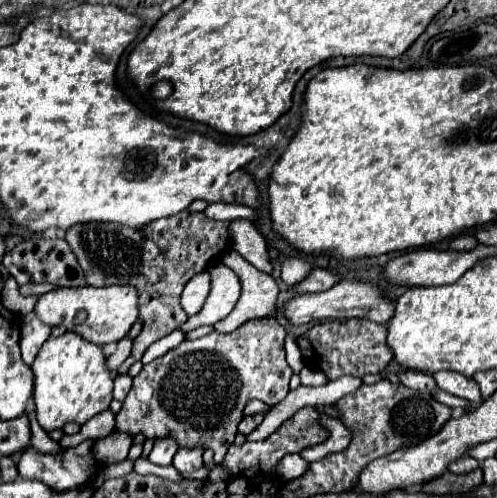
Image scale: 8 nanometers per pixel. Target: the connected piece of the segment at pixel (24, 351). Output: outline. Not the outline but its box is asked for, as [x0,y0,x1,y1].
[21,313,51,365]

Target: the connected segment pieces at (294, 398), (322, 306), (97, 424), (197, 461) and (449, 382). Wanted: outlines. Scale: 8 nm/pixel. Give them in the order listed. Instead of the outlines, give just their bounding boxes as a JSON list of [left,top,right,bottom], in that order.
[[247,377,361,441],[281,281,395,325],[59,411,115,447],[173,449,203,473],[433,371,481,405]]

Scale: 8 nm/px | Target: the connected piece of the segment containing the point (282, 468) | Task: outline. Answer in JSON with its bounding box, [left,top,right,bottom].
[275,453,309,481]

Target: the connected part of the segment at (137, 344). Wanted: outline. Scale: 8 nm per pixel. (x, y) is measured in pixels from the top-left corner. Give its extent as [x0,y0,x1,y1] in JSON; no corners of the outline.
[65,211,231,373]

